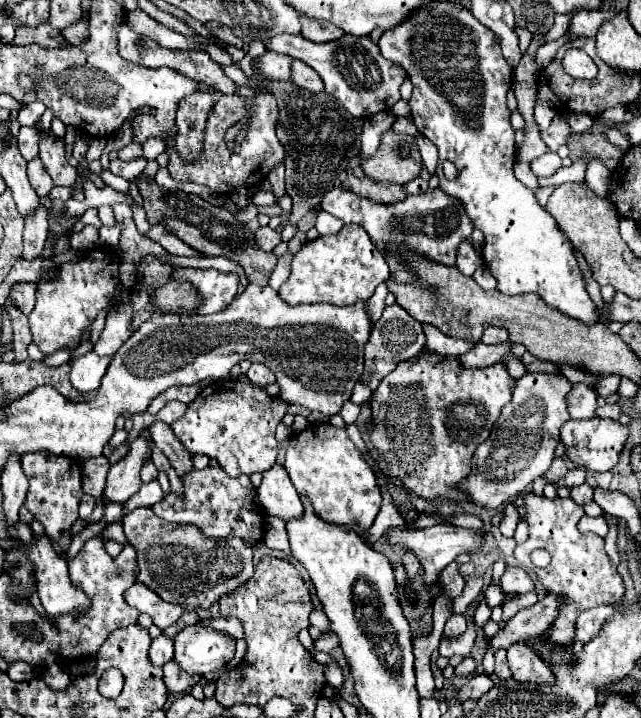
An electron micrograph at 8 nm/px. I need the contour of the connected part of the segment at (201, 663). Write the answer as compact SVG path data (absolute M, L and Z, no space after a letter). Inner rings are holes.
M188 626L174 636L174 660L188 674L222 670L234 656L234 638L212 628Z

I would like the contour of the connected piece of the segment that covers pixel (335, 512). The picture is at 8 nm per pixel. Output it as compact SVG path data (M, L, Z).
M310 424L302 432L292 434L286 448L284 468L296 490L312 500L316 514L332 524L350 526L352 522L358 522L362 528L370 528L380 512L382 496L376 486L376 476L350 442L344 428L332 424Z

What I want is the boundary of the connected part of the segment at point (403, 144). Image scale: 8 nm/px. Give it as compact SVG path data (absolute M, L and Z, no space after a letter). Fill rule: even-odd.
M388 130L382 136L378 152L362 164L362 170L368 178L374 178L378 182L406 184L412 178L420 176L422 166L424 164L414 136L394 134Z

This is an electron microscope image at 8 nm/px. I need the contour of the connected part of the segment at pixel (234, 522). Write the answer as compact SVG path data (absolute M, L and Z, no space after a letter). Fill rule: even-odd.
M208 466L204 470L192 468L186 472L182 478L184 492L182 496L178 494L168 494L152 506L152 510L168 520L168 522L184 522L184 524L194 524L200 528L204 536L210 538L228 538L236 536L242 538L246 544L256 546L264 540L264 522L268 514L264 512L264 506L260 504L260 498L256 494L256 488L250 482L250 476L238 476L230 478L220 466Z

